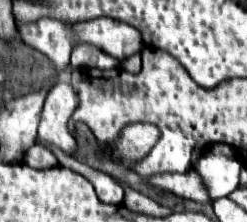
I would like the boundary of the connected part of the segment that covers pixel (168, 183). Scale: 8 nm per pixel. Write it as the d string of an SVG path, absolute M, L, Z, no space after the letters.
M195 170L185 172L185 174L163 174L163 176L155 176L147 180L149 184L163 188L175 196L187 198L187 200L195 200L195 202L209 202L213 204L207 186L203 184L203 180L199 178L199 174Z

